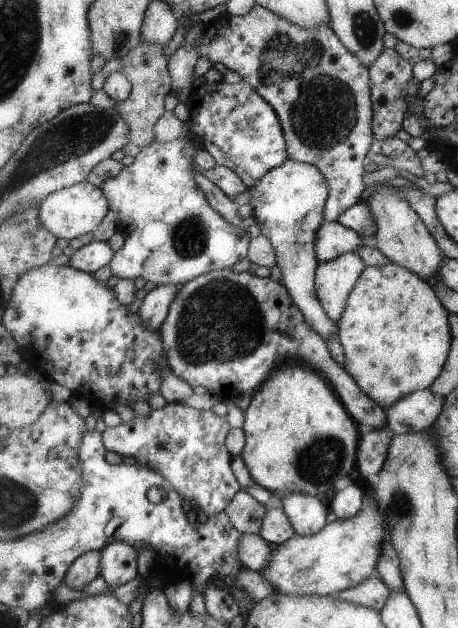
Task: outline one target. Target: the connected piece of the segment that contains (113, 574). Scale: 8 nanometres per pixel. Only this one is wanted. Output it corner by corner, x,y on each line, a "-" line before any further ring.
114,542
102,551
101,575
112,590
139,576
137,549
124,542

